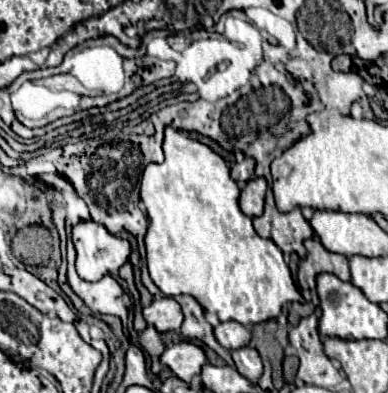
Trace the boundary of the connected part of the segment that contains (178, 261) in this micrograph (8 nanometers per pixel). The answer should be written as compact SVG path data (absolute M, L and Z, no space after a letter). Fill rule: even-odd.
M165 127L165 139L163 139L163 151L165 151L165 163L161 165L147 165L143 171L143 179L141 179L141 201L145 203L147 215L149 215L149 231L145 237L145 247L147 247L147 265L149 265L149 273L153 283L167 295L167 297L177 297L177 295L191 295L197 299L197 303L207 311L219 317L219 321L237 321L241 325L255 325L255 323L263 323L269 319L275 319L285 303L300 302L305 300L299 289L293 283L291 271L287 267L287 263L283 261L283 253L281 249L271 241L271 239L263 239L255 233L251 219L239 209L239 185L231 179L229 175L229 167L223 161L223 157L219 157L213 149L209 149L207 145L193 141L189 133L183 130L173 129L173 127Z

